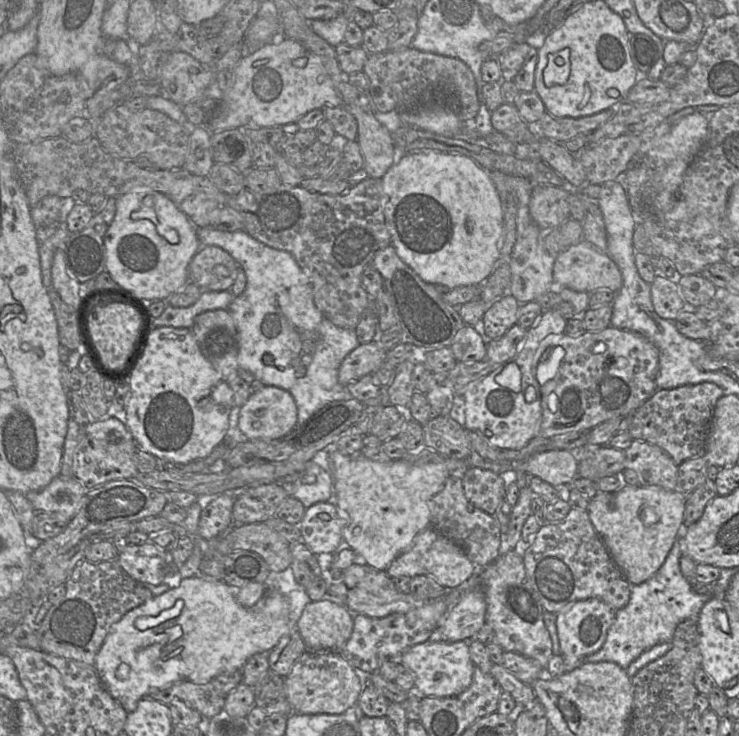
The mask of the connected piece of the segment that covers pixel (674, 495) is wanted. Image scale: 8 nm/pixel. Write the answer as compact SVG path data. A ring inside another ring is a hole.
M626 484L615 492L597 491L589 500L587 511L591 523L631 585L651 578L665 562L683 523L686 499L678 490Z

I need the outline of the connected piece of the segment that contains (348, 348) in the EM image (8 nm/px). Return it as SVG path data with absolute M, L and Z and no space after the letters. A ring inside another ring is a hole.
M204 226L202 228L198 228L198 238L201 246L214 245L226 250L246 274L247 284L245 291L240 296L234 297L229 307L229 311L236 325L238 334L237 361L239 368L243 368L251 372L255 376L255 378L260 380L264 385L276 386L288 391L292 395L296 403L297 423L299 424L304 423L309 417L311 417L329 402L350 398L351 394L349 393L347 386L343 386L338 381L338 371L344 358L359 345L356 331L354 329L344 329L337 327L322 314L322 312L314 303L312 286L309 282L309 279L302 271L295 258L286 251L277 250L259 242L244 230L229 232L218 230L210 226Z

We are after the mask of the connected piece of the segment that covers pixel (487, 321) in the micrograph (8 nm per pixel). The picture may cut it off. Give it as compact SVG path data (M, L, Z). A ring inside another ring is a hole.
M511 295L499 298L484 314L484 331L491 340L502 337L518 320L519 302Z

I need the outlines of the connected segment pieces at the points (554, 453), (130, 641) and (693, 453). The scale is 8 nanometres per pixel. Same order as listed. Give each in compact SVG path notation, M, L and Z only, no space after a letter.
M563 449L535 453L522 466L528 477L538 477L554 487L570 485L578 472L576 459Z
M199 574L193 577L181 579L178 585L170 587L162 594L155 595L140 606L131 609L123 615L119 621L114 623L110 627L102 646L96 654L93 666L104 687L110 695L121 704L127 713L136 709L140 699L149 696L153 691L164 686L170 686L179 681L191 681L202 684L211 681L214 677L223 672L236 671L237 669L242 670L251 656L254 654L268 654L274 647L276 647L279 640L293 629L289 619L288 598L285 595L281 596L277 591L270 592L270 595L264 595L254 606L246 608L238 603L236 599L236 590L221 580L208 580Z
M712 382L657 389L633 413L628 432L633 440L643 440L660 447L679 465L703 454L713 410L722 395L722 388Z

